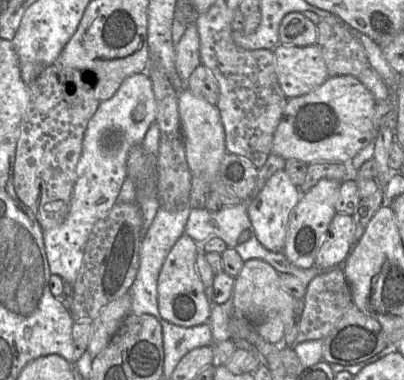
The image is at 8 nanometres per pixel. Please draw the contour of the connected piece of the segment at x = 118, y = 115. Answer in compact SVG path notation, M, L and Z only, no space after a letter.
M142 72L125 78L110 99L100 102L89 120L82 142L81 158L77 164L69 212L60 226L44 231L50 270L70 285L77 278L85 245L95 223L118 203L127 179L129 151L142 145L149 128L156 123L156 115L157 104L152 81L146 72Z

